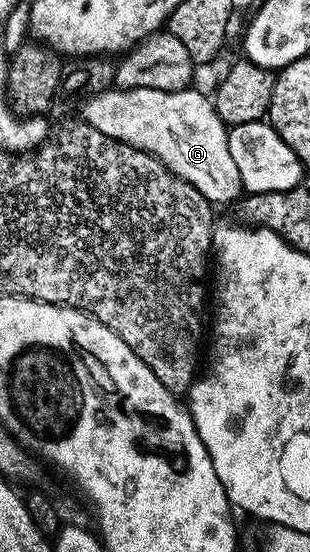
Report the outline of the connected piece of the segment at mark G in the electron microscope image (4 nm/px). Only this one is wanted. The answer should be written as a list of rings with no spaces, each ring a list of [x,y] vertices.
[[[196,89],[104,90],[85,101],[81,117],[103,135],[154,155],[166,169],[198,188],[208,202],[235,203],[244,186],[238,167],[230,156],[227,123],[218,117],[215,103]]]

